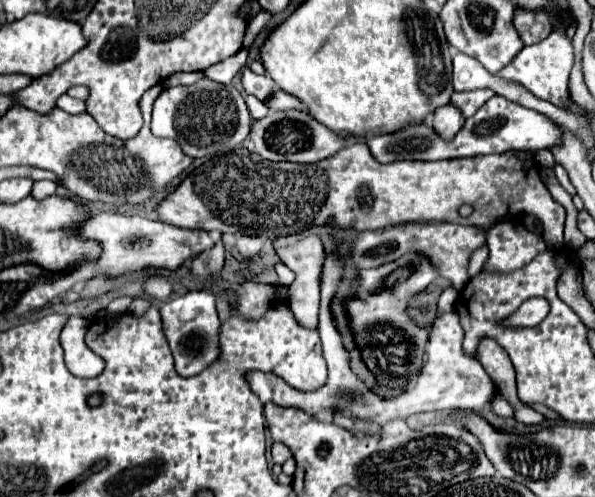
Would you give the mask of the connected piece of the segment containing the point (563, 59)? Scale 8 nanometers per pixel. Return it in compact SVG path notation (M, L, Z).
M564 26L554 30L546 40L534 44L534 46L524 46L522 52L502 70L502 76L514 82L520 82L526 86L530 92L534 92L538 98L552 102L558 108L568 108L570 104L570 94L568 94L568 76L570 68L574 64L574 52L572 52L572 42L564 36Z

